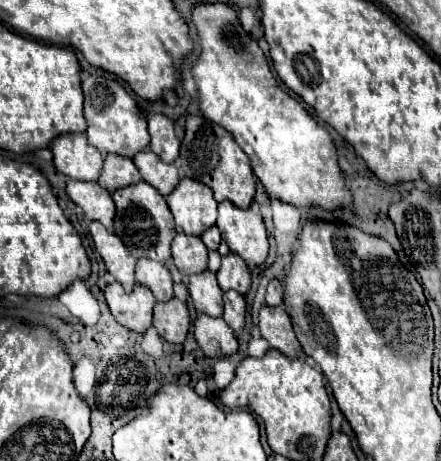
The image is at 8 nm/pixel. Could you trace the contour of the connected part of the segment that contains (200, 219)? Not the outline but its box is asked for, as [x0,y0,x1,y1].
[166,178,216,236]

